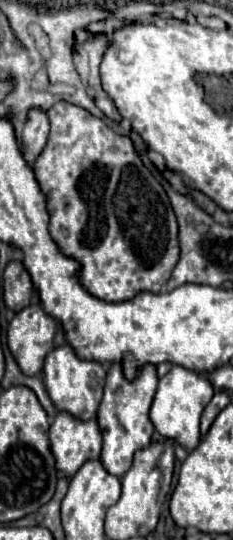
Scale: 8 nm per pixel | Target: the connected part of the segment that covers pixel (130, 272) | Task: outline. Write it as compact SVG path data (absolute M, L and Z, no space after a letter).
M57 101L47 115L51 121L47 149L39 153L33 171L47 195L47 209L51 215L49 233L65 255L79 261L81 285L103 301L127 301L141 291L159 293L179 261L177 217L165 189L143 165L141 157L137 157L133 141L127 135L117 135L83 107Z

